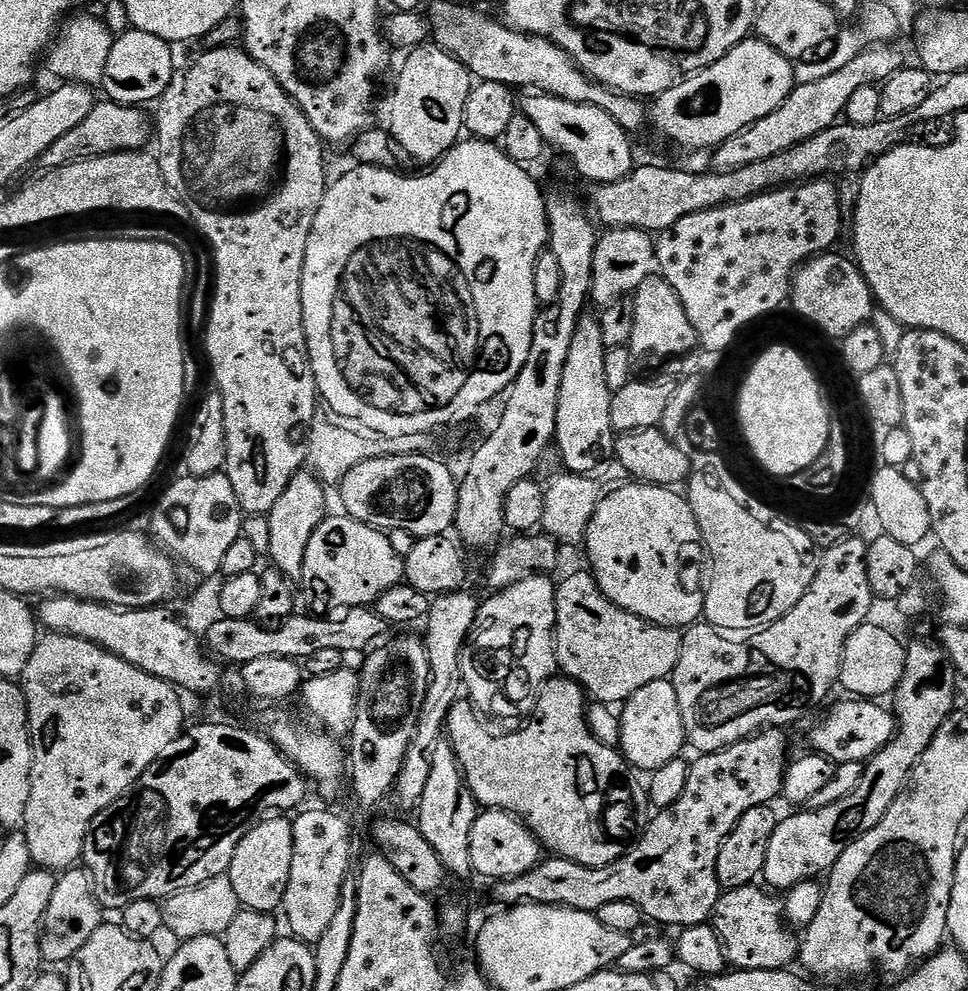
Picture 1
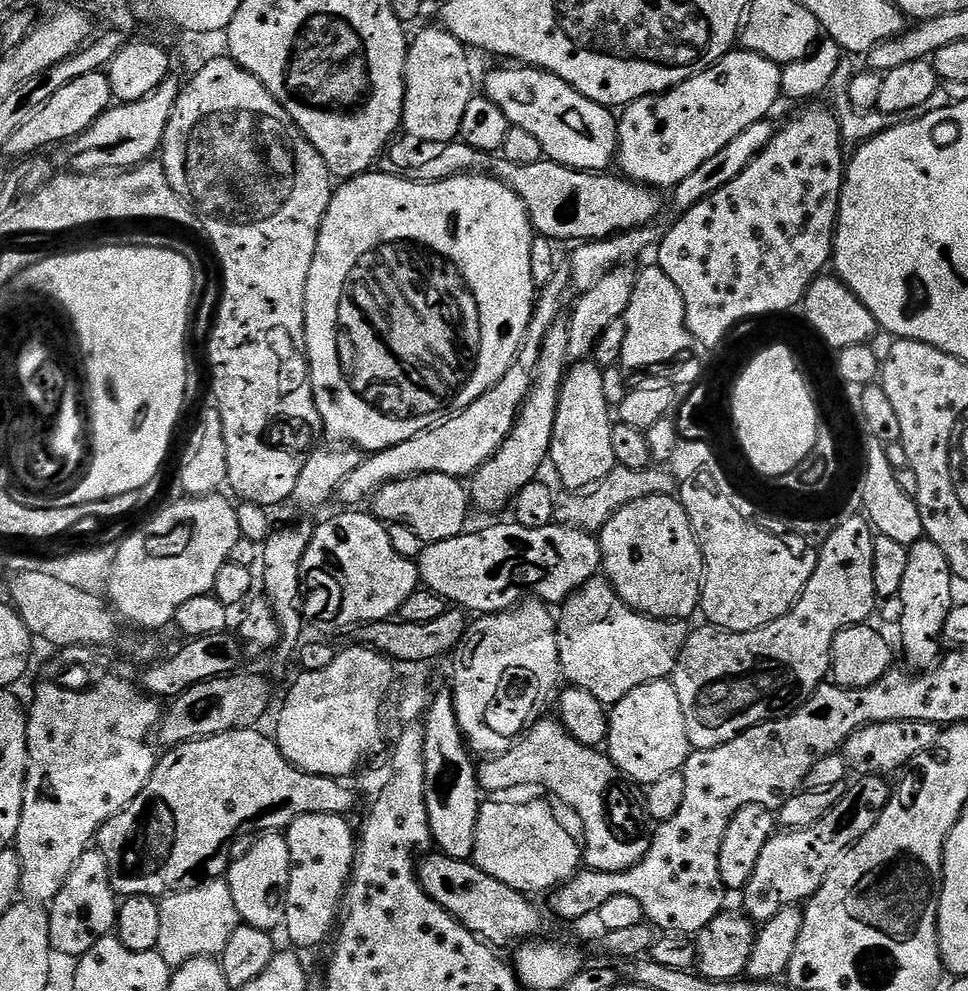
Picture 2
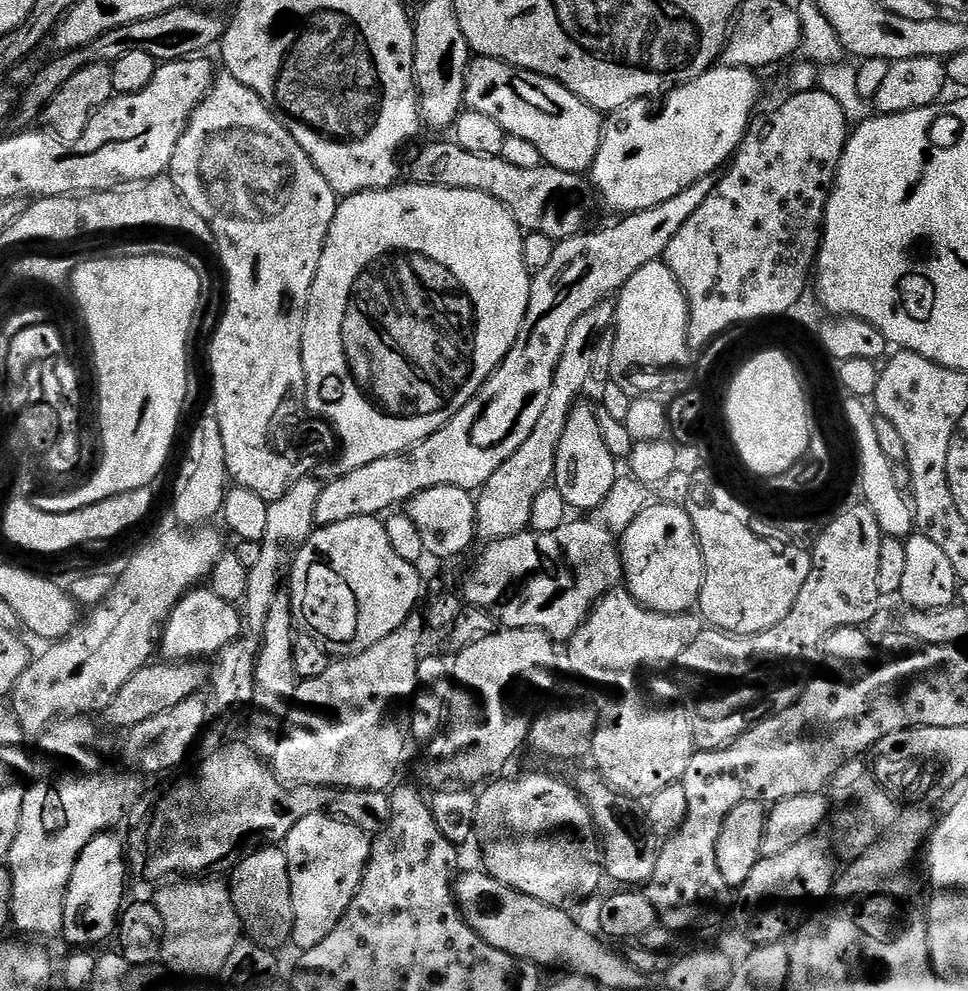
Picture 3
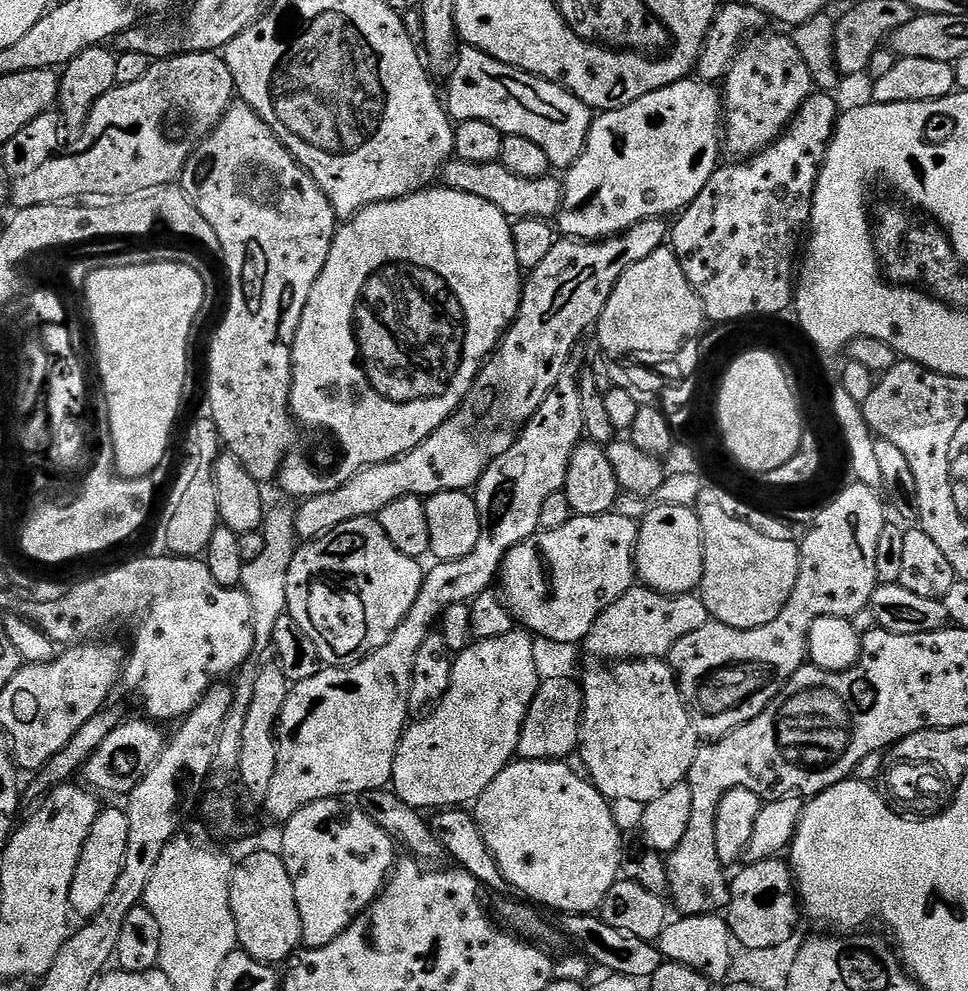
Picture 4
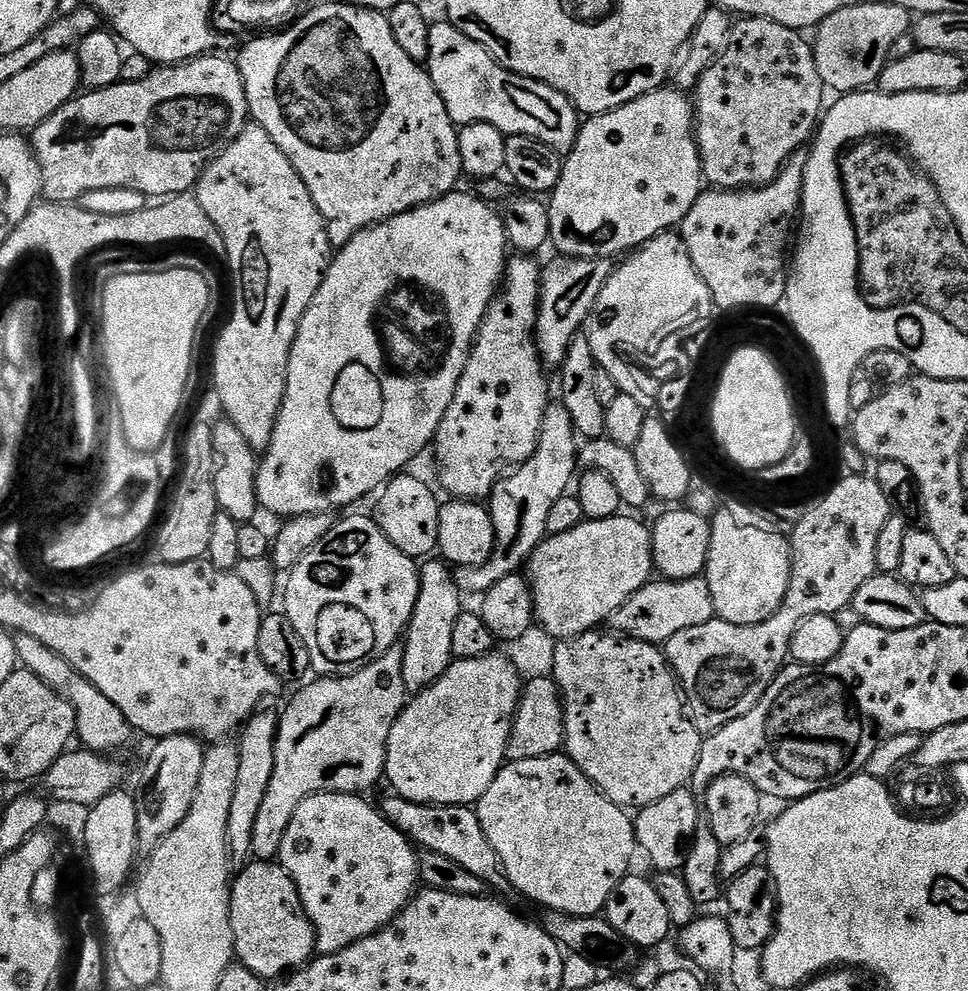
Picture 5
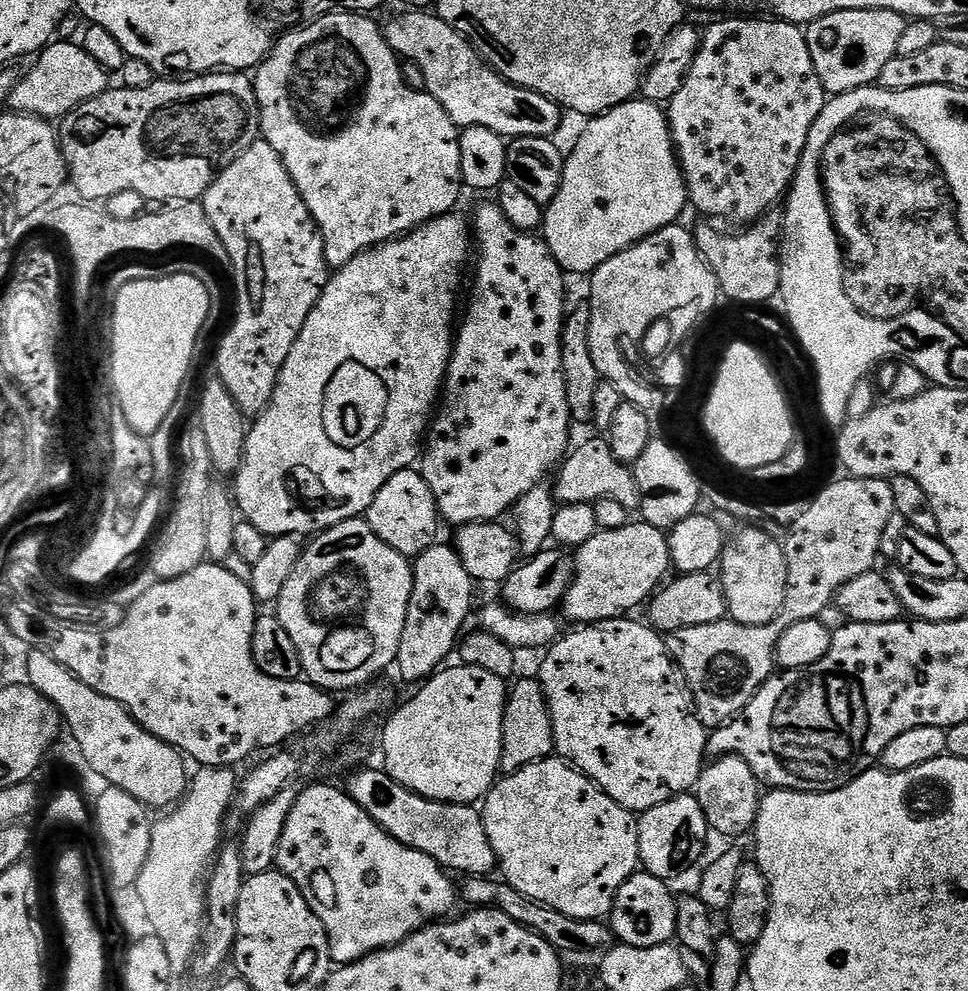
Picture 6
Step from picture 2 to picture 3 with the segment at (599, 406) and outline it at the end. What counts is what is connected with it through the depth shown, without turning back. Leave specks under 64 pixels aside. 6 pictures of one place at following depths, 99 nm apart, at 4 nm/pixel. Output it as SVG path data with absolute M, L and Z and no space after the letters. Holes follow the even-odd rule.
M578 402L570 410L570 418L566 418L566 428L562 430L562 440L558 442L556 451L554 487L562 494L562 498L566 498L572 510L600 508L618 477L618 460L610 454L602 438L602 426L596 417L597 409L584 403Z

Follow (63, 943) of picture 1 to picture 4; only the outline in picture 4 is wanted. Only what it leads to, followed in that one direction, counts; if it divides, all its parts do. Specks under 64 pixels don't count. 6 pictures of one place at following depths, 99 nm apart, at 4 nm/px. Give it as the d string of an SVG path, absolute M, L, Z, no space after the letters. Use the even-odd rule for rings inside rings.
M105 807L94 822L90 834L84 843L80 861L74 874L74 882L70 886L68 907L80 918L91 918L106 906L106 898L118 886L118 874L122 874L122 862L126 862L126 842L130 842L130 822L127 811L123 807Z

